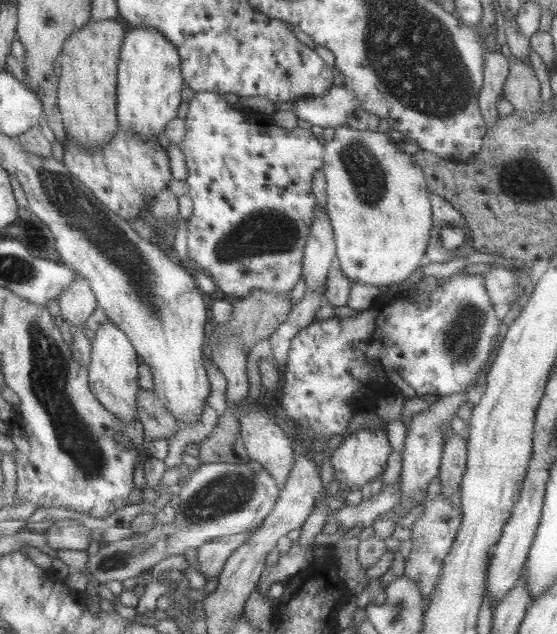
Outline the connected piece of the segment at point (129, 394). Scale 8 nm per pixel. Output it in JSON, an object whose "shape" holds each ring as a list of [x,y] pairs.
{"shape":[[[110,321],[103,322],[91,342],[88,366],[88,386],[95,399],[123,423],[138,421],[135,393],[138,386],[137,354],[127,336]]]}

